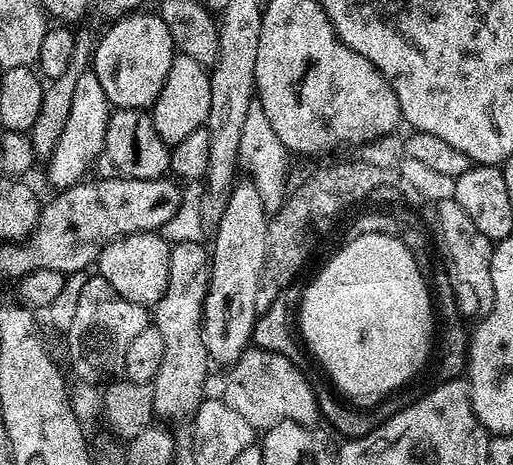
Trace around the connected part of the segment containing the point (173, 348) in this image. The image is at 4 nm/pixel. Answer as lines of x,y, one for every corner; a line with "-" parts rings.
182,241
171,244
170,273
166,281
166,293
162,293
162,297
154,305
154,326
158,329
158,333
162,333
162,342
166,344
166,354
162,357
158,377
154,377
154,381
151,383
154,389
154,416
157,420
169,419
172,423
186,422
185,424
187,424
206,398
204,382
208,379
210,360
204,344
204,302
211,272
210,251
203,242

